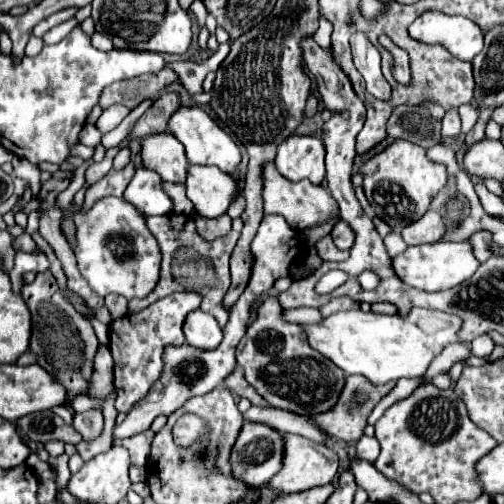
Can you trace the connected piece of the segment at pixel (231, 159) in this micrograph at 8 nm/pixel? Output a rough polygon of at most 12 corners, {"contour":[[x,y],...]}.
{"contour":[[179,107],[169,129],[191,165],[225,173],[238,145],[203,109]]}

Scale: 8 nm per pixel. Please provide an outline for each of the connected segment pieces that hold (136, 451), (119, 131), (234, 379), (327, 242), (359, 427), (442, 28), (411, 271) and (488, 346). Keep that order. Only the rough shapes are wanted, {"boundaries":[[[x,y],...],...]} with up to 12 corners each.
{"boundaries":[[[143,433],[115,439],[131,453],[133,467],[145,467],[153,435]],[[153,99],[141,102],[112,131],[103,135],[106,148],[118,146],[134,123],[151,107]],[[237,367],[225,377],[223,387],[247,397],[253,405],[267,405],[267,401],[251,389]],[[329,235],[317,247],[323,261],[345,261],[349,251],[337,249]],[[347,377],[337,405],[315,415],[335,439],[359,441],[373,407],[395,383]],[[427,11],[409,27],[461,61],[483,49],[481,27],[465,17]],[[469,243],[413,245],[393,259],[401,281],[445,291],[479,267]],[[489,335],[471,341],[471,353],[491,355],[495,343]]]}

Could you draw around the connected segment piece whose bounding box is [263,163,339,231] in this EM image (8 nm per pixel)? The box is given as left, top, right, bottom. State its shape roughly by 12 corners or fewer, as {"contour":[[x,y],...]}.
{"contour":[[273,163],[263,171],[265,213],[293,229],[339,219],[323,185],[291,183]]}

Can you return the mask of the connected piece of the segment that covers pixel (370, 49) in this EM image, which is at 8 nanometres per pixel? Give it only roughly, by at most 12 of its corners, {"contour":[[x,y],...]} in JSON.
{"contour":[[363,33],[351,37],[355,67],[369,93],[389,97],[379,51]]}

